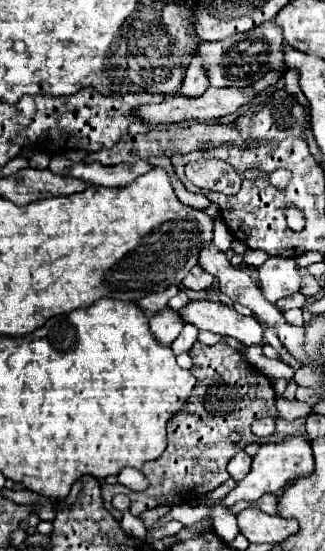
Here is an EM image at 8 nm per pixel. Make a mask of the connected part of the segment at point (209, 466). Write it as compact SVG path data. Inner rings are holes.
M197 341L197 343L191 347L189 355L191 355L191 359L193 359L191 373L197 377L197 383L195 383L195 387L193 387L193 391L191 391L191 397L185 401L183 409L181 409L179 413L175 413L175 417L171 417L171 421L169 421L169 425L167 425L167 449L163 451L163 455L161 455L159 459L145 463L143 469L141 469L141 473L149 479L149 487L147 487L145 491L133 491L133 489L127 489L127 487L119 485L119 483L117 483L117 487L113 487L113 485L103 485L105 489L109 489L109 491L103 493L105 505L107 505L107 509L111 511L111 515L113 515L117 521L121 521L123 515L121 515L121 511L117 511L117 509L111 505L111 499L113 499L115 495L119 495L119 493L123 493L123 495L129 497L129 501L131 501L129 511L131 511L133 515L141 515L143 511L153 509L153 507L157 507L157 505L169 505L169 507L173 507L173 505L181 505L181 503L191 503L191 501L195 501L197 497L201 497L201 495L205 495L205 493L217 489L221 483L225 483L225 481L229 479L227 463L229 463L229 459L231 459L235 453L239 453L247 443L265 443L265 441L267 441L267 443L269 443L269 441L273 443L273 441L283 441L285 437L293 437L293 435L295 435L295 437L307 437L307 433L303 433L303 429L305 429L305 419L303 419L303 417L301 417L301 419L295 419L295 421L277 419L277 429L275 429L275 433L273 433L271 437L261 437L261 439L259 439L257 435L251 433L251 423L253 423L255 419L269 417L269 415L277 415L275 405L273 405L273 387L271 387L271 381L269 381L261 371L257 371L253 365L249 365L247 359L245 359L241 353L233 351L227 343L221 341L221 343L217 343L217 345L205 345L205 343ZM233 431L237 431L237 433L241 435L241 441L237 441L237 443L231 441L231 433L233 433Z

